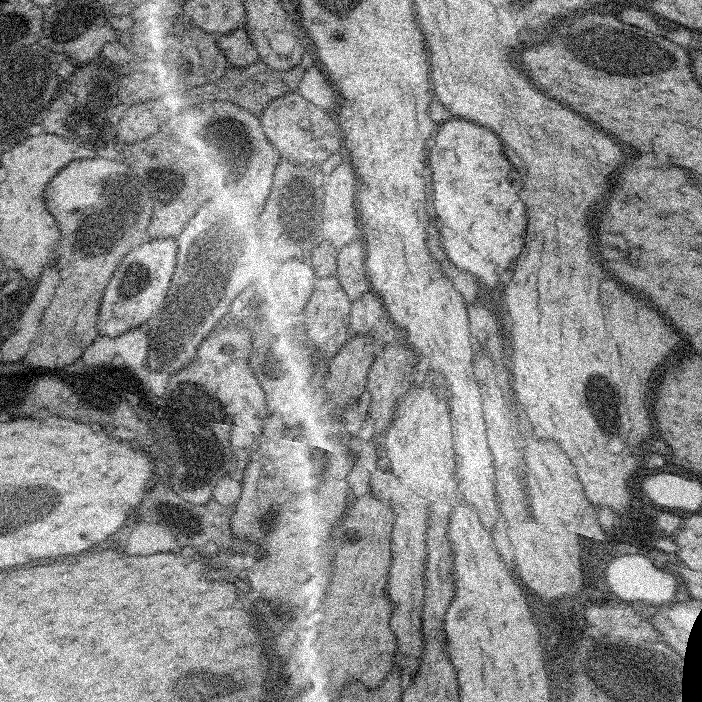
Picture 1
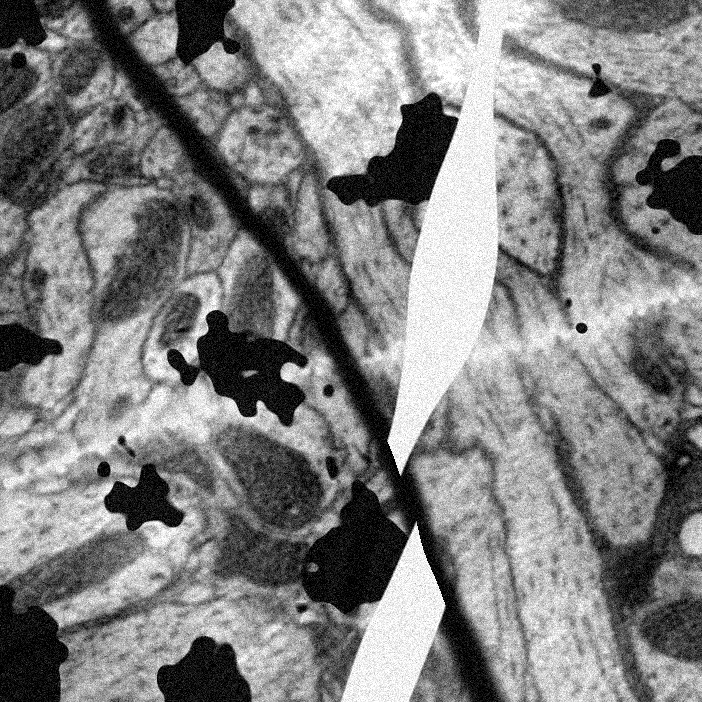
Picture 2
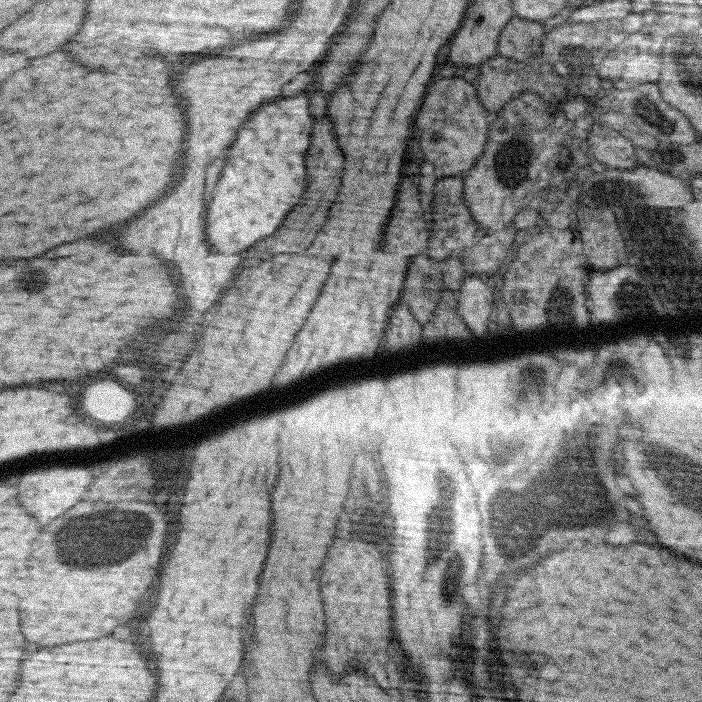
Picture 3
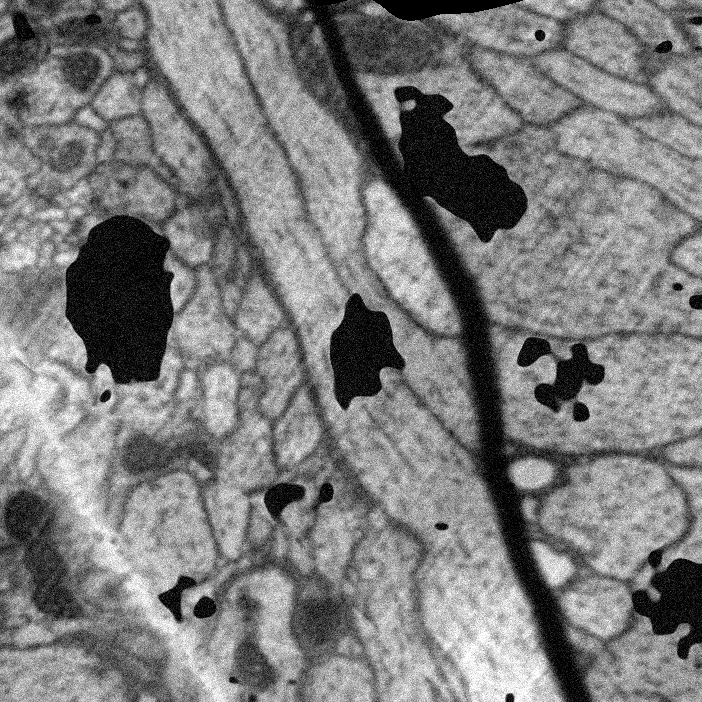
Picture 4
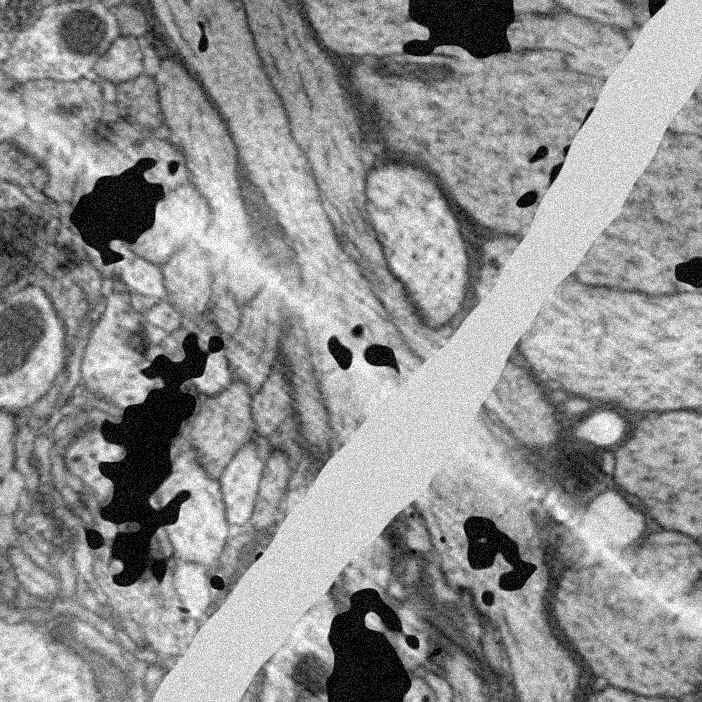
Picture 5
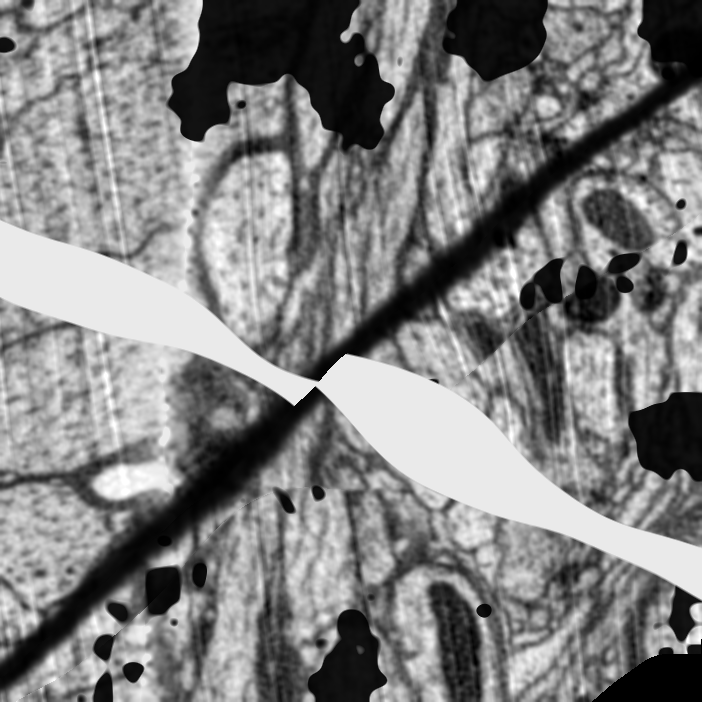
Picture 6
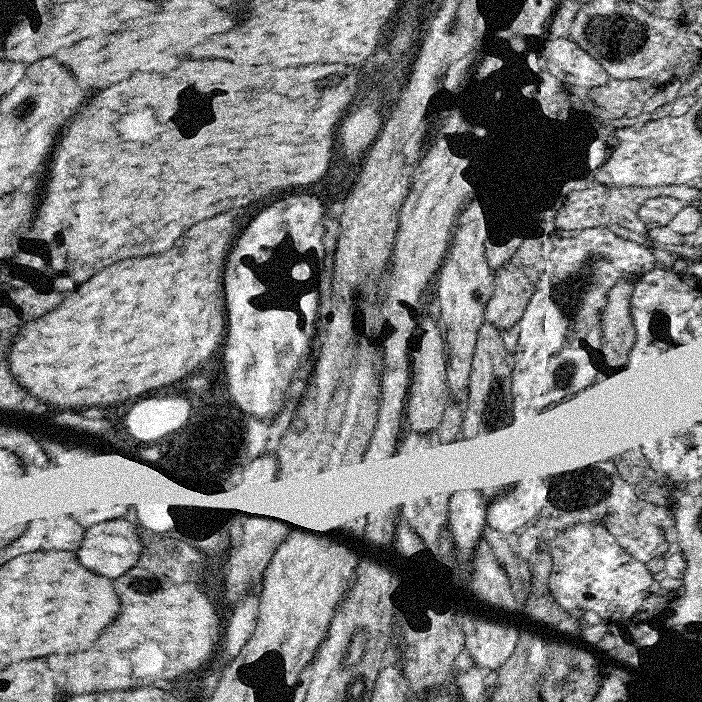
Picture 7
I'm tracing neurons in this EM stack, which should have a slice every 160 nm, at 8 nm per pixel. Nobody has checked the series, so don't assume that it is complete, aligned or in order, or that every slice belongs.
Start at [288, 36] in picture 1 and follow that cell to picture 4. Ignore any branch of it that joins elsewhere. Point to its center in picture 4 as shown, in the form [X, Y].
[173, 138]

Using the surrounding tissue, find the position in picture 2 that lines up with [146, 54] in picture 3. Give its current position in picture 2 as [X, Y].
[641, 90]

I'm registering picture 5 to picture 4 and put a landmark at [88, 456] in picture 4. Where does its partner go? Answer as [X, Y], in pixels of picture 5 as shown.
[113, 405]

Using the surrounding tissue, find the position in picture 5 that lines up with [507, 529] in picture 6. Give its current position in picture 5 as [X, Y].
[170, 580]

